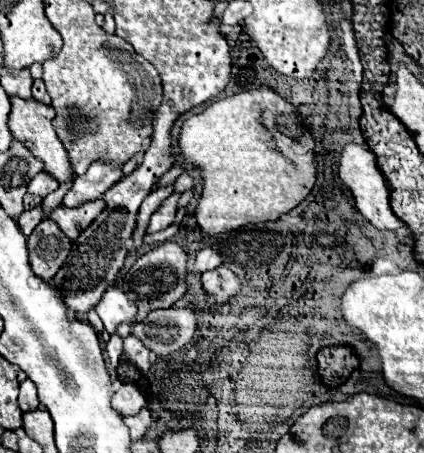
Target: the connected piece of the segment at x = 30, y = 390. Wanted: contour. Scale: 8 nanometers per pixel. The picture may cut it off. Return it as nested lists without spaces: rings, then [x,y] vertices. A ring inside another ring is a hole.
[[[24,380],[20,384],[20,410],[30,412],[38,408],[38,396],[36,396],[36,386],[32,380]]]

